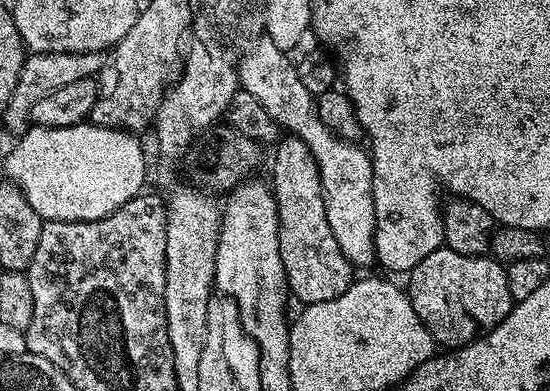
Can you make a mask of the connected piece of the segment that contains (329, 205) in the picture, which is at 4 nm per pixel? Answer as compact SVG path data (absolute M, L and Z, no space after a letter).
M258 39L238 62L240 88L254 95L256 102L282 130L299 136L304 146L308 146L320 174L324 210L328 214L328 226L332 226L336 246L340 246L344 258L348 258L355 269L366 268L376 260L376 206L372 198L374 161L361 143L343 140L333 128L324 123L318 114L316 98L304 87L304 82L300 82L298 65L290 58L280 50L280 46L276 46L276 42Z

